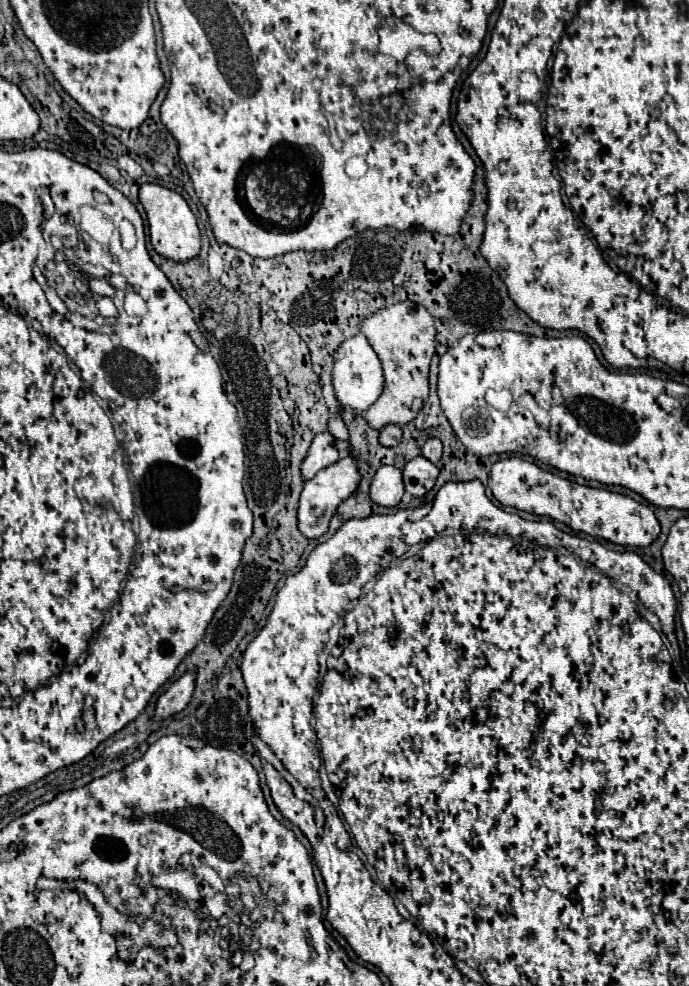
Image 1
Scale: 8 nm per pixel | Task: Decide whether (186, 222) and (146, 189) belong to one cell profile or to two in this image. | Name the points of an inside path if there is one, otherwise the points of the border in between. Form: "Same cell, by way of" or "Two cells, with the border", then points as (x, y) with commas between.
Same cell, by way of (175, 217)

